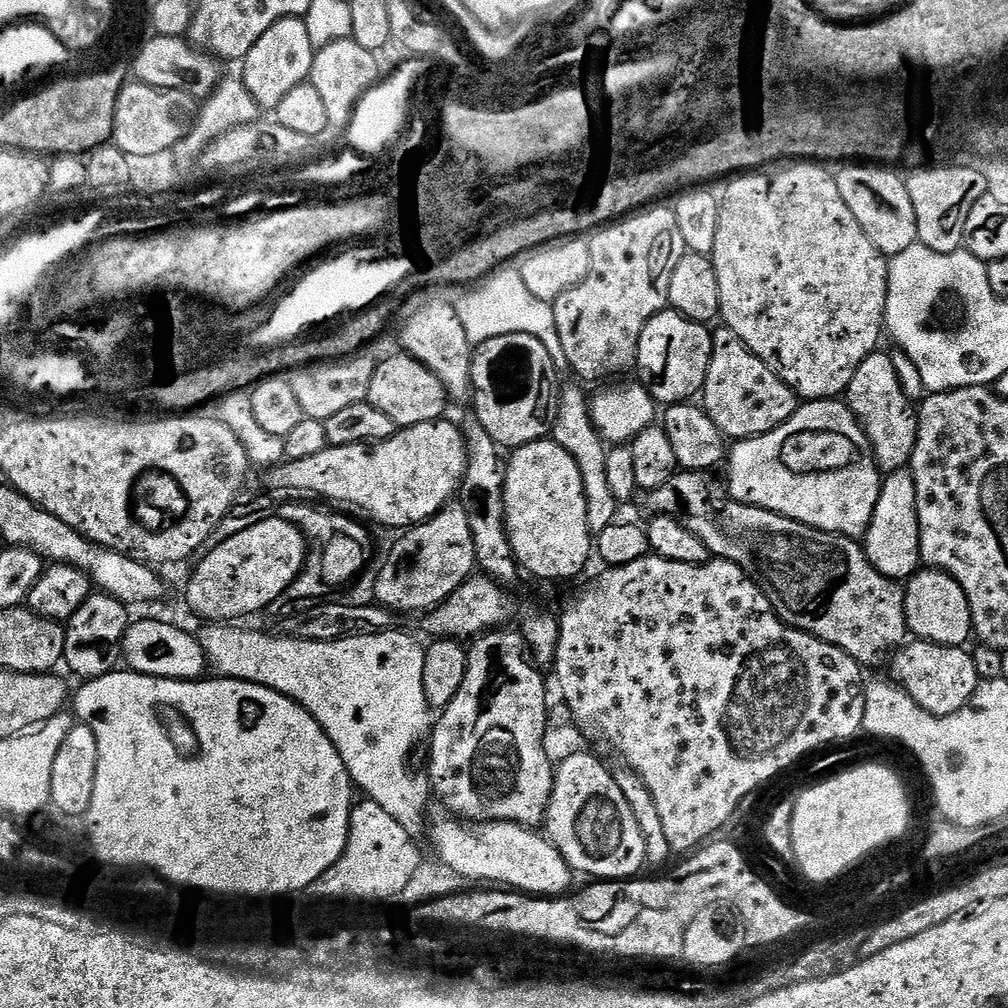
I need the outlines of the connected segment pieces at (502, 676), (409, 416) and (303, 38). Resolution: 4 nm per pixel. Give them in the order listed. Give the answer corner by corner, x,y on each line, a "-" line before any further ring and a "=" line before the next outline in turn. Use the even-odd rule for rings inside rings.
484,634
475,641
476,644
468,652
468,665
466,674
462,678
462,686
458,694
449,702
447,708
439,713
440,721
436,724
436,729
432,732
432,761
428,764
428,776
430,788
433,793
449,792
448,804
460,816
469,816
472,820
479,822
504,821
506,823
519,824
523,826
543,825
546,820
548,810
548,800
552,796
552,778
554,775
554,764
548,760
546,750
543,749
543,734
547,726
547,696
548,692
544,688
544,676
536,671
526,659
525,653
515,648
508,640
496,636
500,634
-
472,787
476,787
476,796
467,800
463,792
468,792
=
407,354
399,355
392,356
389,360
381,359
377,363
374,370
374,378
370,382
367,403
372,404
378,410
382,410
382,414
386,414
386,418
393,420
400,428
413,428
420,423
430,423
441,419
445,415
444,398
446,399
443,382
420,360
416,360
415,357
=
303,19
279,20
277,24
270,26
270,30
266,30
266,34
262,34
262,38
258,38
258,42
254,42
254,46
248,50
248,55
242,61
245,90
260,110
275,110
282,98
286,98
286,94
294,90
294,86
305,83
311,77
315,57
316,52
310,36
306,34

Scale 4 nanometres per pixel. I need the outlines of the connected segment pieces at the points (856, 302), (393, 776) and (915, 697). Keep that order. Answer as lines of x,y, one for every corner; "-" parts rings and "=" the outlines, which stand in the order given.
796,162
793,168
784,168
777,176
760,176
764,174
740,174
735,178
729,179
728,184
724,188
724,196
720,200
720,213
718,214
718,234
714,234
714,250
711,254
712,265
718,274
718,298
720,299
719,319
722,321
723,327
729,328
756,357
764,363
767,368
776,375
783,384
788,385
801,401
809,400
831,400
840,398
845,395
850,386
850,378
854,378
854,370
867,356
877,351
880,340
880,332
885,331
884,311
886,310
886,298
888,297
888,260
881,252
876,249
870,242
870,238
866,238
866,234
862,230
862,226
858,226
858,222
854,218
854,214
850,214
850,206
846,206
846,202
842,202
842,194
838,194
838,186
836,185
835,175
830,171
827,172
824,166
816,162
=
212,622
198,632
198,639
204,659
211,671
212,668
216,671
213,673
217,677
261,684
302,705
320,723
320,729
338,750
353,785
359,791
361,788
367,799
382,806
382,810
386,810
386,814
390,814
390,818
394,818
394,822
398,822
398,826
402,826
410,837
418,837
424,828
424,811
428,808
430,788
423,779
415,780
408,773
408,755
419,740
430,715
422,686
425,645
420,645
414,637
398,630
373,636
344,636
332,641
302,640
288,634
271,636
269,632
=
922,639
912,643
916,644
905,643
893,655
897,656
892,660
891,679
923,712
929,712
931,716
949,716
969,707
972,696
982,683
978,670
974,670
971,651
963,647
931,644
930,641

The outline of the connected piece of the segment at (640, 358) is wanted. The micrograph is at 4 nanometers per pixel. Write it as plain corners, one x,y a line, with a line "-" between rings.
665,310
650,318
638,342
636,368
643,385
657,405
682,404
701,395
712,357
712,332
707,327

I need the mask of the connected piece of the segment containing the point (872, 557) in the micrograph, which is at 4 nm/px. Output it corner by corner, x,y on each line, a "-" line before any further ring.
911,471
889,472
883,477
868,533
862,537
864,555
883,576
897,582
907,581
921,567
920,523
916,513
916,491

